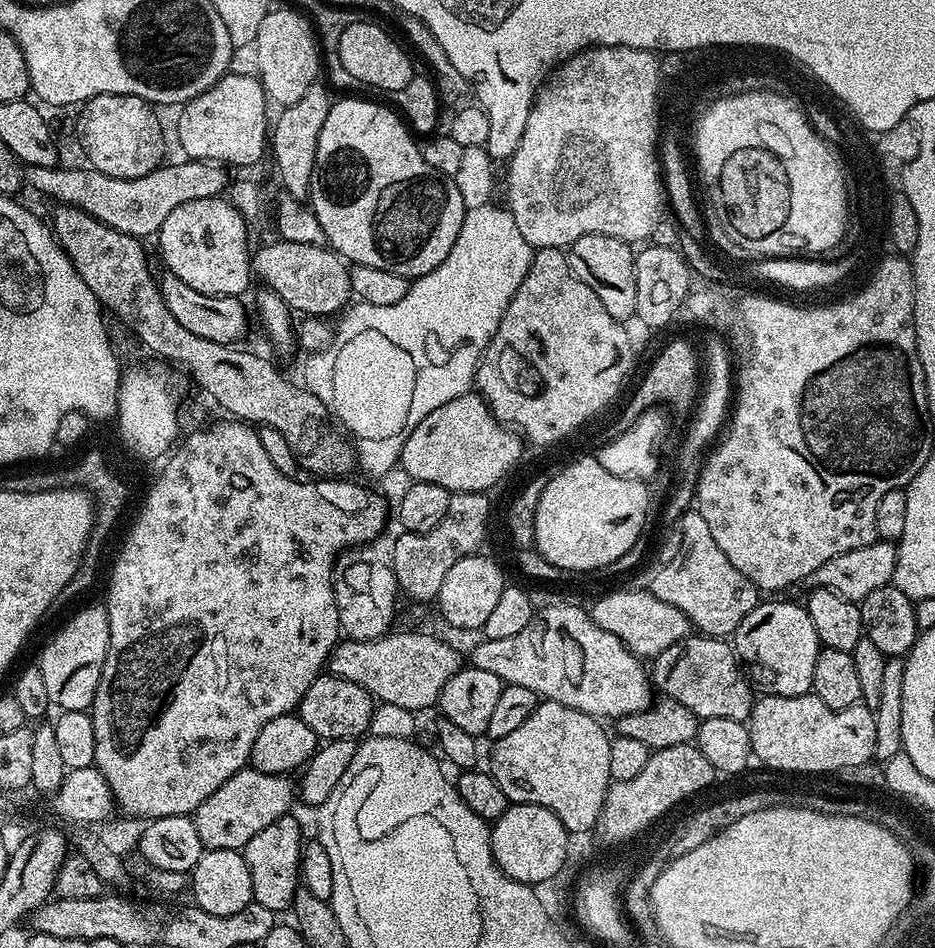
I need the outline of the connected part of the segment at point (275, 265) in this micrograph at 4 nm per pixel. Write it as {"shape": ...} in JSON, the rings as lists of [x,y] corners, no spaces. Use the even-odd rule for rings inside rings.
{"shape":[[[274,240],[253,253],[253,273],[267,283],[295,313],[310,318],[326,318],[343,311],[351,301],[352,283],[345,261],[329,247],[289,240]]]}

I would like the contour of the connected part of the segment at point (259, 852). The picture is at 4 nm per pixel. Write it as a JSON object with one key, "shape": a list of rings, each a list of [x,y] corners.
{"shape":[[[289,814],[270,822],[266,830],[258,830],[250,842],[243,846],[246,866],[250,866],[250,882],[254,882],[253,901],[273,914],[287,913],[292,906],[292,899],[300,882],[300,850],[306,836],[300,833],[300,824]]]}

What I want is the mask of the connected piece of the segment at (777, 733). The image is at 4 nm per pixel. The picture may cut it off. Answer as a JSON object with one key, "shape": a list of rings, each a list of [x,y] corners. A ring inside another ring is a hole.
{"shape":[[[764,694],[753,703],[752,714],[748,717],[746,723],[748,733],[750,734],[750,742],[752,743],[752,755],[757,761],[761,760],[768,768],[777,768],[780,772],[804,772],[800,774],[835,774],[840,766],[856,765],[858,763],[866,763],[871,761],[875,754],[875,714],[873,709],[865,708],[863,703],[850,706],[846,710],[830,710],[830,706],[826,706],[826,702],[822,702],[815,694],[807,696],[773,696]]]}

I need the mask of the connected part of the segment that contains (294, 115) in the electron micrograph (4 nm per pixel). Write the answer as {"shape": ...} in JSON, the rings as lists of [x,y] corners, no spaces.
{"shape":[[[320,82],[312,84],[310,90],[306,90],[306,94],[302,94],[302,98],[298,98],[298,102],[283,109],[277,120],[275,117],[270,128],[270,160],[272,156],[273,162],[276,163],[276,172],[280,175],[280,184],[285,188],[283,191],[287,195],[293,196],[301,202],[309,199],[308,191],[314,174],[314,162],[318,154],[318,134],[322,134],[322,122],[326,122],[326,114],[330,114],[334,103],[333,97],[328,97],[328,92],[322,84]]]}

